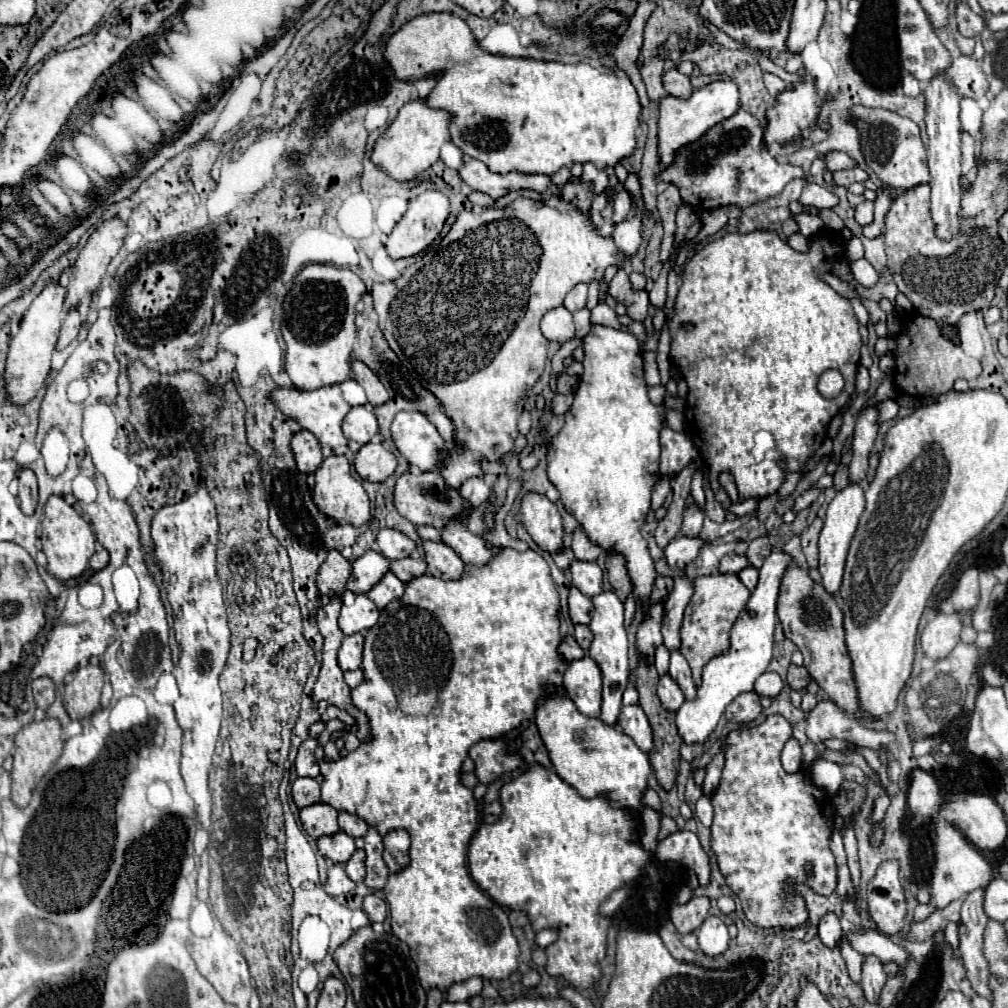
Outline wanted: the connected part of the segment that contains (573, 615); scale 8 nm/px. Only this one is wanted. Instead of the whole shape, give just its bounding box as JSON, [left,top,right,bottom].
[568,587,592,625]

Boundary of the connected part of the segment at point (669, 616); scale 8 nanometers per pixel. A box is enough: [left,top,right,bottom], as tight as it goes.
[662,573,694,649]

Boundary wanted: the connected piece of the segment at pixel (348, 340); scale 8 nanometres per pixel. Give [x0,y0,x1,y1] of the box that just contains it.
[282,265,366,391]

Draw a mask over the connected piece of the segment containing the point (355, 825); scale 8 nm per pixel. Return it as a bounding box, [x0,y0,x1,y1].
[338,811,368,837]

